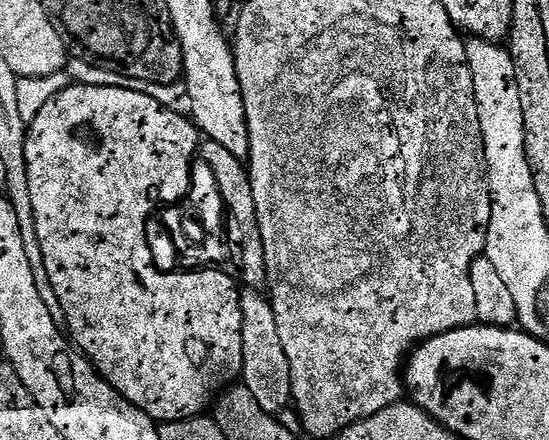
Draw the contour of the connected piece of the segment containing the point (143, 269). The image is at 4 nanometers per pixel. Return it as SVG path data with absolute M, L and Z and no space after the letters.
M71 83L66 89L60 91L50 102L45 104L40 113L36 115L33 122L28 125L26 131L26 162L28 163L28 185L32 191L32 211L36 215L37 234L40 235L40 251L44 251L44 263L42 267L48 271L48 279L52 279L52 287L56 291L56 295L60 299L60 307L62 308L62 317L64 318L65 328L68 330L69 336L72 338L73 344L77 346L81 352L90 358L91 365L106 378L108 384L115 389L117 393L125 401L130 401L142 412L146 413L156 423L169 423L171 421L189 421L197 418L206 408L223 391L231 388L241 378L242 364L244 363L244 343L242 342L242 295L240 285L237 280L226 274L221 268L215 273L202 273L202 277L158 277L158 273L154 273L153 267L150 265L150 253L146 253L146 241L142 241L142 224L146 222L146 213L150 213L150 209L154 205L154 201L174 201L174 197L178 197L178 193L182 193L182 189L192 188L192 179L190 179L190 168L193 167L194 161L196 165L196 154L200 149L200 130L189 116L181 117L174 109L169 109L166 105L161 105L154 97L149 97L146 93L141 93L141 88L130 87L134 89L122 89L121 84L105 85L104 87L96 87L95 85L79 85Z

